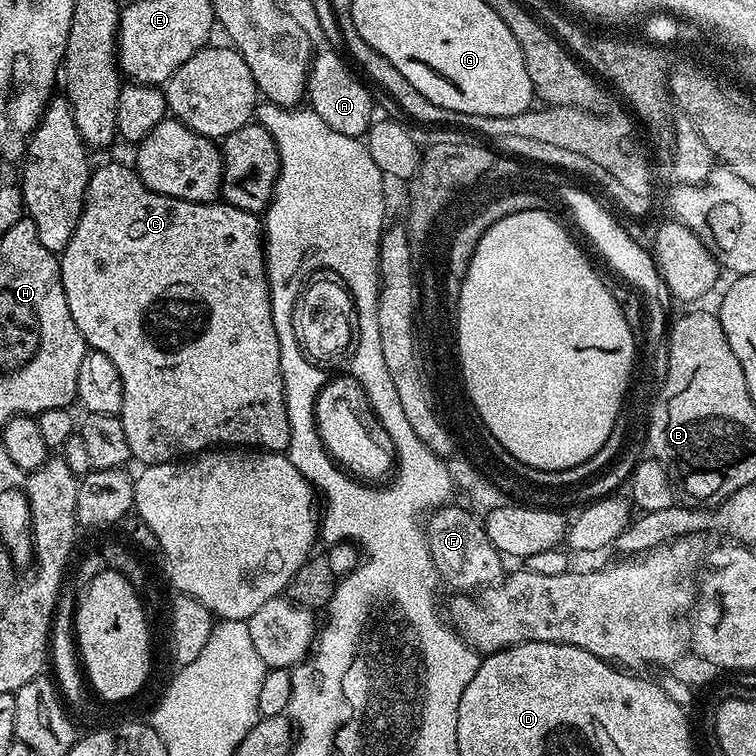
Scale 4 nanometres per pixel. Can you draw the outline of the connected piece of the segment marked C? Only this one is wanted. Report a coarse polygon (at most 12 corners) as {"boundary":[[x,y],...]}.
{"boundary":[[93,167],[59,253],[132,460],[287,453],[257,213]]}

